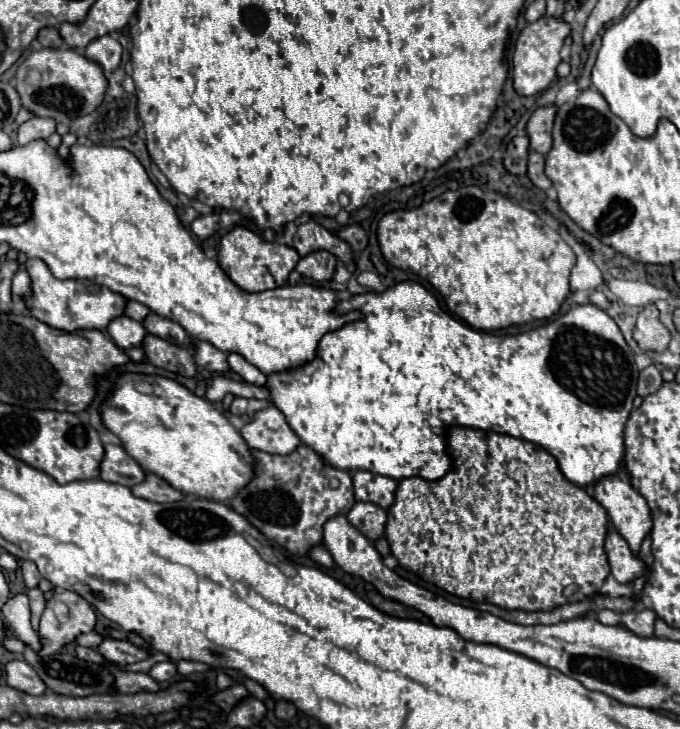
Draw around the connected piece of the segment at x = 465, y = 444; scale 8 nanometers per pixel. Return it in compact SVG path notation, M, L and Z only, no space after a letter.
M448 426L448 436L446 436L446 450L450 458L454 460L452 470L442 476L440 480L428 482L422 478L404 478L398 482L396 488L396 498L394 504L388 508L388 522L386 522L386 538L390 542L390 550L400 562L402 568L418 574L422 580L456 594L460 598L470 598L476 602L490 602L508 610L526 610L526 612L536 612L536 610L552 610L556 606L568 604L568 602L578 602L588 596L594 596L600 586L604 584L604 578L610 574L610 566L606 562L606 552L604 552L604 540L606 540L606 530L608 530L608 516L604 508L580 486L572 484L566 480L566 476L560 472L556 460L542 448L526 440L512 438L508 434L498 434L498 432L486 432L486 430L468 430L464 426Z

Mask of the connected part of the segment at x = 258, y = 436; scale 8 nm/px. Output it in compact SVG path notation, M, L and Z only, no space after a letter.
M274 406L258 410L240 428L240 434L250 448L272 454L290 454L300 444L294 430L286 424L284 414Z

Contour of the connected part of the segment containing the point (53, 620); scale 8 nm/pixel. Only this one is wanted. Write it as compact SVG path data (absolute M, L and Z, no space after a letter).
M58 590L46 604L46 610L42 614L42 620L40 620L40 628L38 628L38 638L40 638L40 650L38 650L38 656L50 656L58 650L62 650L66 644L74 642L80 634L86 634L86 632L92 632L94 630L94 624L96 624L96 616L94 616L94 610L90 608L90 604L80 598L76 592L68 592L68 590Z

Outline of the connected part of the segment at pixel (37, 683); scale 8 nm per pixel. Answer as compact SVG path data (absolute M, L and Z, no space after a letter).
M12 660L6 664L6 682L22 692L28 694L44 694L48 688L46 684L40 680L40 676L36 676L34 668L24 662L24 660Z

